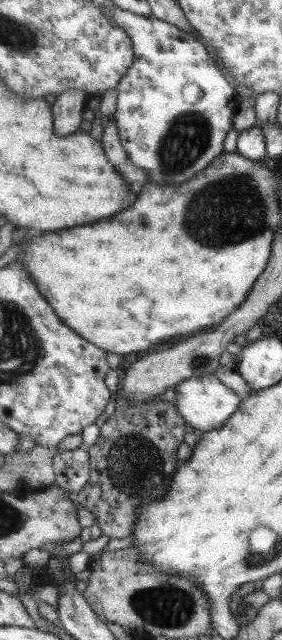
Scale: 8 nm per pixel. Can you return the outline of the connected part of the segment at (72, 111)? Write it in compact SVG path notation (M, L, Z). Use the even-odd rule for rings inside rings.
M71 89L56 98L52 106L57 135L71 136L80 129L87 102L87 92L76 89Z

